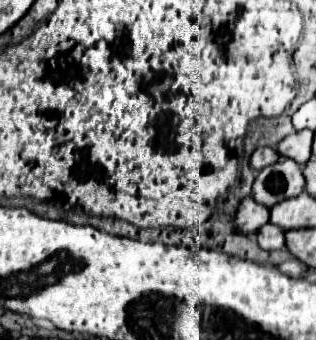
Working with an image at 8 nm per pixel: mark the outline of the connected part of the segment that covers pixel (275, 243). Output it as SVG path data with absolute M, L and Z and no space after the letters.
M264 224L256 238L258 238L258 246L262 250L280 250L280 248L284 248L284 232L274 224Z

